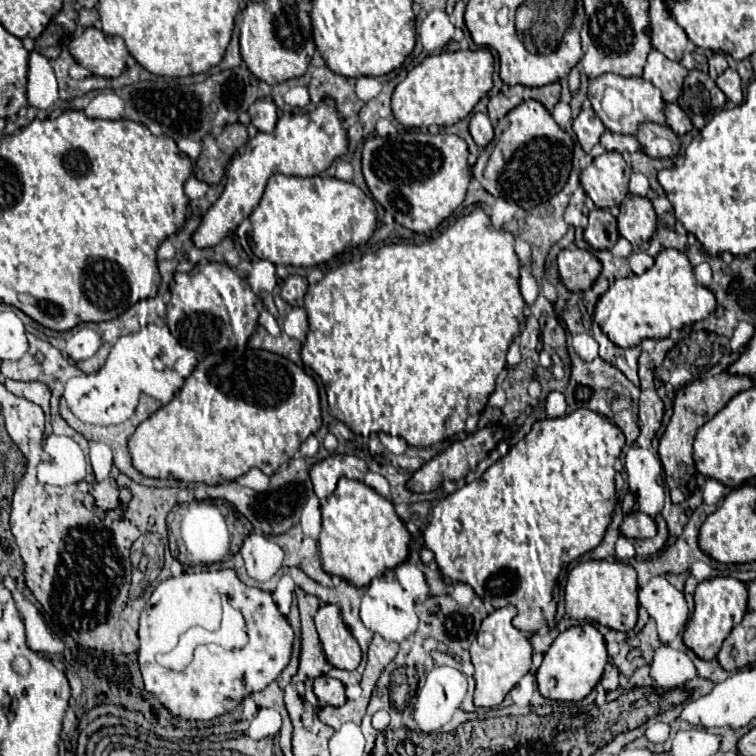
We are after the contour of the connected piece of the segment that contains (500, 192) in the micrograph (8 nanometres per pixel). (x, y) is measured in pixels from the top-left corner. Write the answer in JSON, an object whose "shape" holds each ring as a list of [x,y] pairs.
{"shape":[[[526,100],[526,104],[518,104],[518,108],[514,108],[514,112],[508,112],[498,124],[508,124],[508,126],[502,130],[502,134],[494,142],[494,150],[490,152],[488,160],[476,162],[474,176],[482,182],[482,186],[492,196],[516,202],[524,210],[530,210],[542,202],[548,202],[556,192],[562,190],[572,170],[572,150],[574,150],[572,136],[554,122],[552,114],[546,108],[542,108],[538,100]]]}

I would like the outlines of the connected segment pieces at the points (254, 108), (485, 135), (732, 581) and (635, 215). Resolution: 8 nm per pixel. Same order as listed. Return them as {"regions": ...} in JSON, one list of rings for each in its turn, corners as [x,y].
{"regions":[[[[256,100],[250,108],[248,114],[252,118],[252,124],[260,130],[260,132],[272,132],[278,120],[278,112],[276,112],[276,104],[272,100]]],[[[472,114],[470,134],[472,134],[472,138],[478,146],[486,146],[486,144],[492,142],[494,128],[492,128],[492,122],[490,122],[488,114]]],[[[712,578],[712,580],[698,584],[696,594],[694,594],[694,614],[684,630],[684,644],[690,650],[694,650],[696,656],[702,660],[716,658],[730,630],[742,622],[746,604],[748,604],[746,584],[736,578]]],[[[628,194],[620,204],[618,230],[634,246],[648,242],[656,232],[656,212],[652,202],[642,196]]]]}

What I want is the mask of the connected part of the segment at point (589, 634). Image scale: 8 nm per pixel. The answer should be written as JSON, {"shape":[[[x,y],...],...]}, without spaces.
{"shape":[[[592,624],[572,626],[566,632],[562,632],[544,654],[542,666],[536,672],[540,694],[550,700],[574,700],[574,702],[582,700],[600,682],[608,660],[610,658],[604,636],[598,632],[596,626]]]}

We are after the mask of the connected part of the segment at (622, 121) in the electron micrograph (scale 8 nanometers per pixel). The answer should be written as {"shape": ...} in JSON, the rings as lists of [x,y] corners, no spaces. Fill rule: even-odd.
{"shape":[[[602,74],[600,78],[596,78],[596,80],[590,82],[588,100],[592,102],[592,108],[594,108],[594,112],[600,116],[602,124],[604,124],[610,132],[616,132],[616,134],[636,134],[636,130],[638,130],[638,126],[640,126],[642,122],[658,122],[658,124],[664,124],[664,100],[662,100],[658,88],[654,88],[654,84],[646,82],[644,78],[624,78],[624,76],[618,76],[618,74]],[[606,88],[614,88],[614,90],[618,90],[624,98],[628,98],[628,100],[632,102],[632,110],[630,110],[628,114],[618,116],[616,120],[608,118],[606,112],[602,110],[602,106],[600,106]]]}

